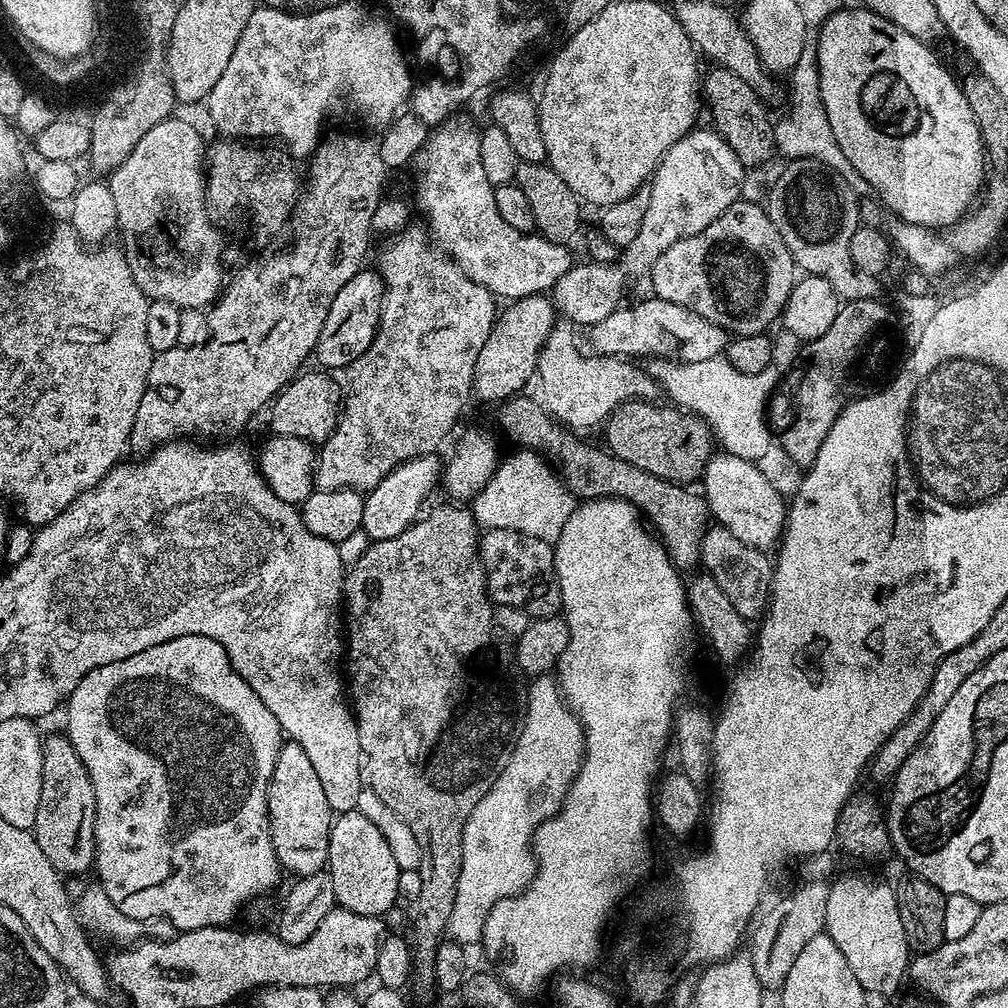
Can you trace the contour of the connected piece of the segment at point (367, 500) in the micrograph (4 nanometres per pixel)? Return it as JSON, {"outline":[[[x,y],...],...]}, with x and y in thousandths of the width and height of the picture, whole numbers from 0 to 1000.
{"outline":[[[426,450],[404,456],[402,460],[395,461],[391,467],[383,470],[383,474],[379,474],[379,478],[375,478],[375,482],[371,482],[368,488],[361,492],[357,523],[365,531],[366,537],[395,534],[395,530],[413,519],[418,511],[417,503],[420,502],[421,495],[438,479],[438,456],[435,453],[436,451]]]}

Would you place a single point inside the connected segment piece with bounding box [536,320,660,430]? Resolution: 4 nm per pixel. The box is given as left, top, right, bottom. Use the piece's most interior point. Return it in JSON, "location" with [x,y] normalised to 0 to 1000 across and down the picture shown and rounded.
{"location":[573,388]}

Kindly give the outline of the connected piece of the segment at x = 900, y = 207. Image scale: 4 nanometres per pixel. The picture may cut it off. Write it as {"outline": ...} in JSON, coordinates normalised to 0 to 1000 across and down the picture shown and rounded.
{"outline":[[[856,6],[839,8],[826,13],[813,27],[812,39],[810,40],[814,99],[817,102],[819,117],[822,118],[823,129],[827,131],[827,137],[831,139],[831,145],[835,147],[835,152],[839,153],[839,157],[843,159],[847,169],[863,181],[863,185],[866,186],[874,203],[882,211],[889,213],[900,221],[910,222],[913,225],[924,228],[939,228],[943,222],[949,222],[958,211],[964,209],[978,183],[976,142],[972,136],[972,127],[968,124],[968,118],[962,109],[962,101],[958,101],[958,93],[953,80],[951,78],[947,79],[940,72],[939,65],[921,49],[924,47],[918,41],[899,34],[899,30],[887,26],[887,22],[861,11]]]}

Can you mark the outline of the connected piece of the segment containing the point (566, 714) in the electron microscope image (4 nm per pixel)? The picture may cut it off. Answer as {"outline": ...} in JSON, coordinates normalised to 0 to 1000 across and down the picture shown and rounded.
{"outline":[[[533,670],[522,686],[520,719],[506,756],[490,780],[470,800],[458,823],[458,859],[443,928],[454,937],[475,938],[486,903],[494,895],[515,889],[532,869],[532,850],[526,840],[535,817],[560,801],[560,793],[579,755],[579,722],[560,696],[556,680],[547,670]]]}

